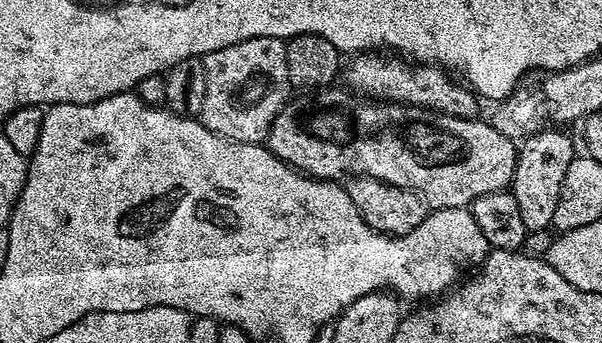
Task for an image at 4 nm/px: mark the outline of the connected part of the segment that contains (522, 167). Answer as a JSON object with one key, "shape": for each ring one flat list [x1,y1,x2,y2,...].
{"shape":[[544,128,537,134,529,134,526,138,522,139,521,145,518,147,517,153,515,155,515,175,511,177,510,191,515,195,517,200,517,205,521,207,521,220,525,220,525,228,529,232,535,232,535,230,548,229,551,226,551,221,553,220,553,212,557,212,557,196,561,196,561,184,565,184,565,172,569,172,569,164,572,160,577,157,577,150,575,146,571,143,571,138,567,134,562,134,562,129,559,128]]}

